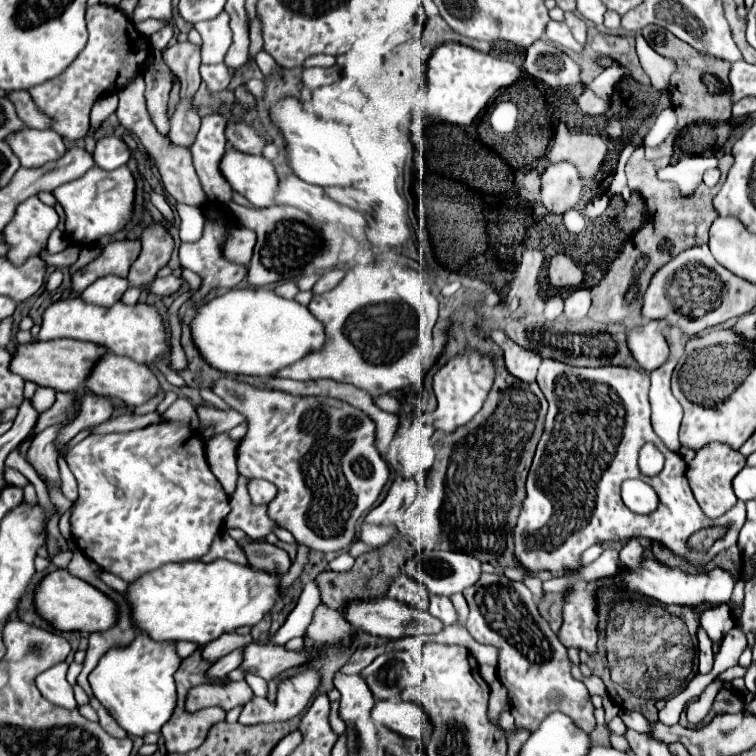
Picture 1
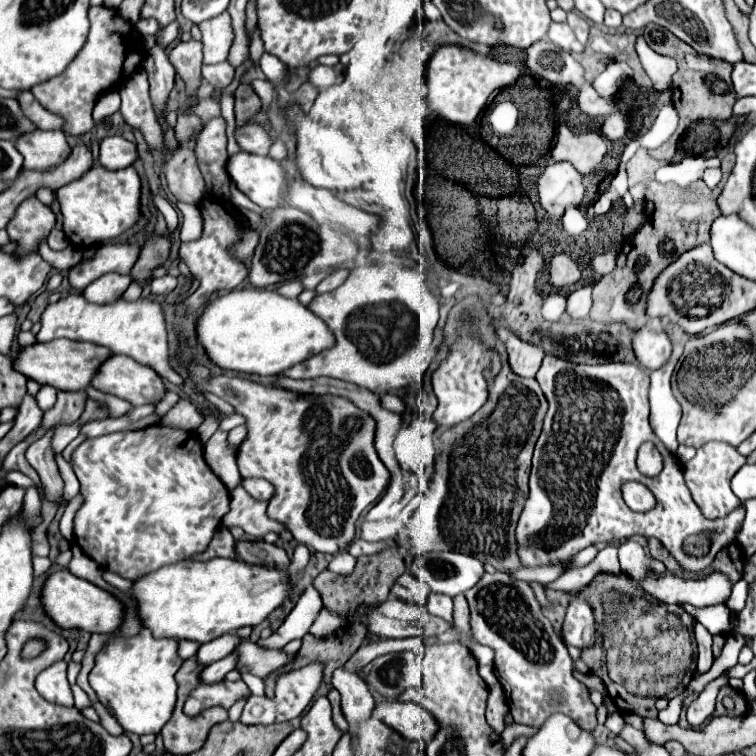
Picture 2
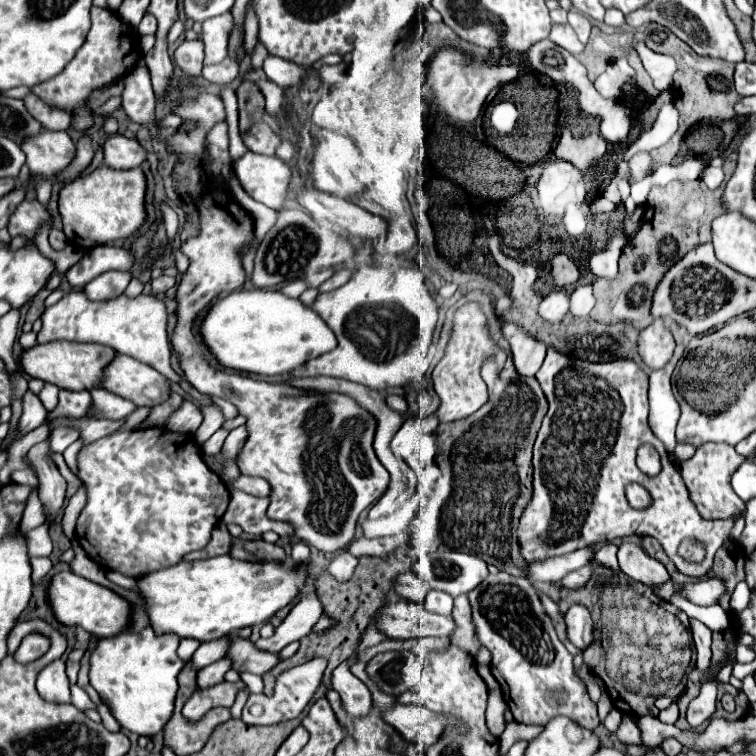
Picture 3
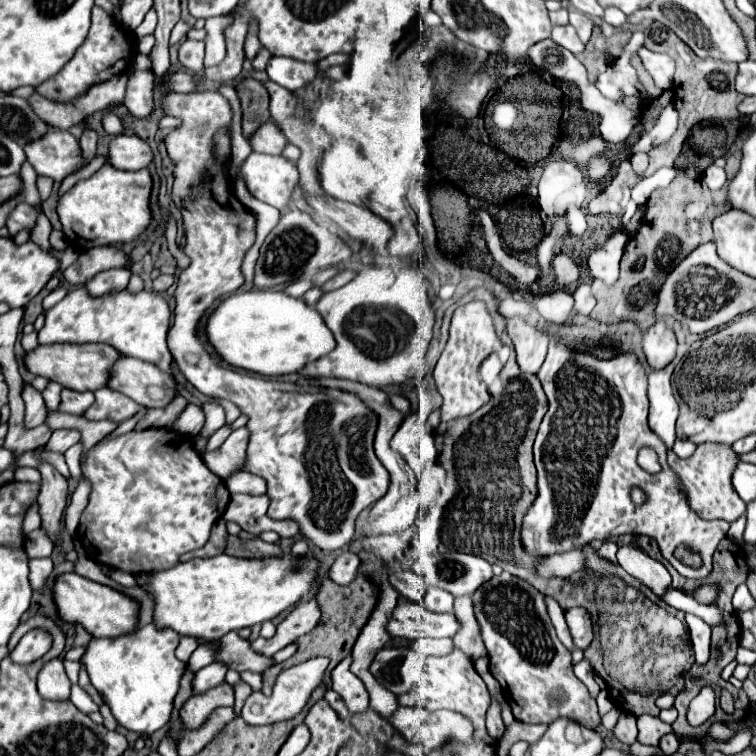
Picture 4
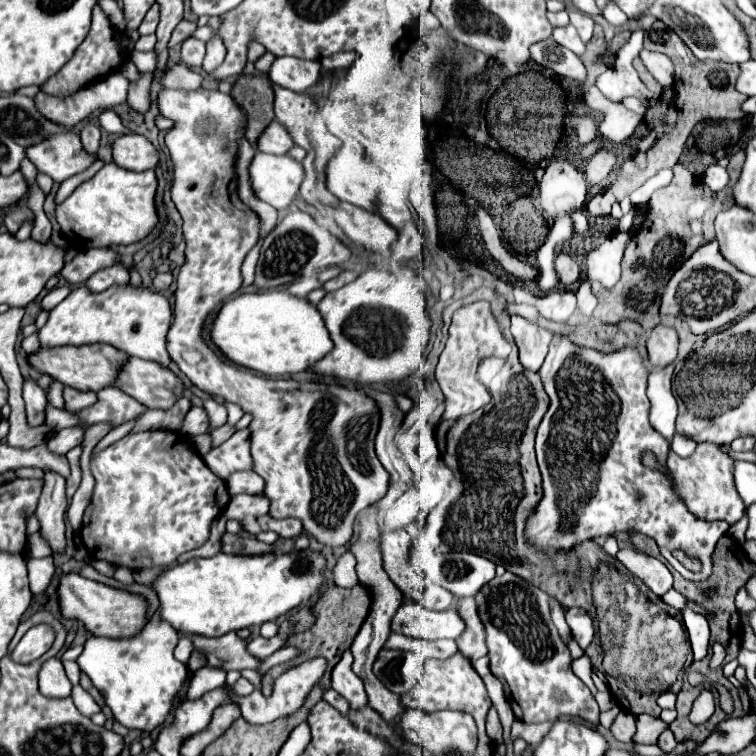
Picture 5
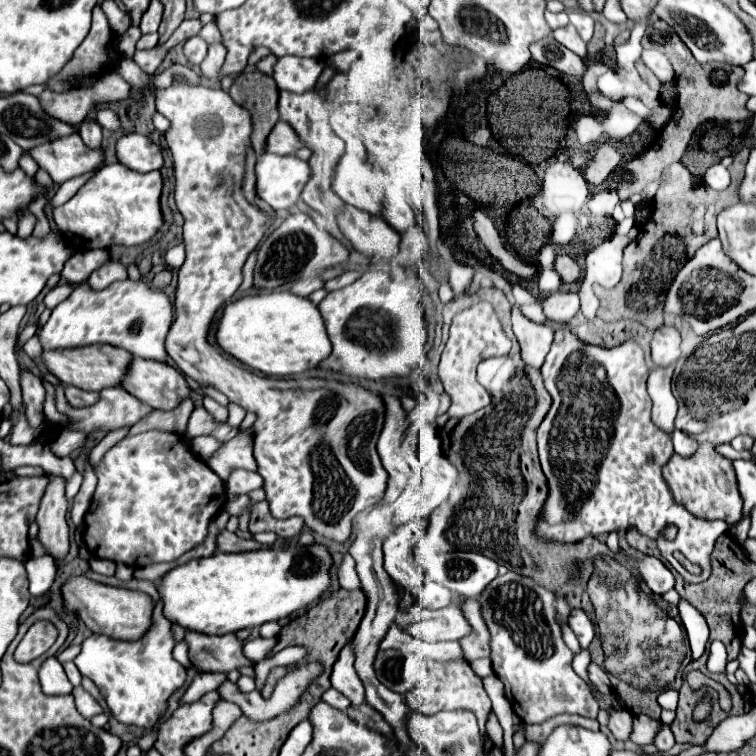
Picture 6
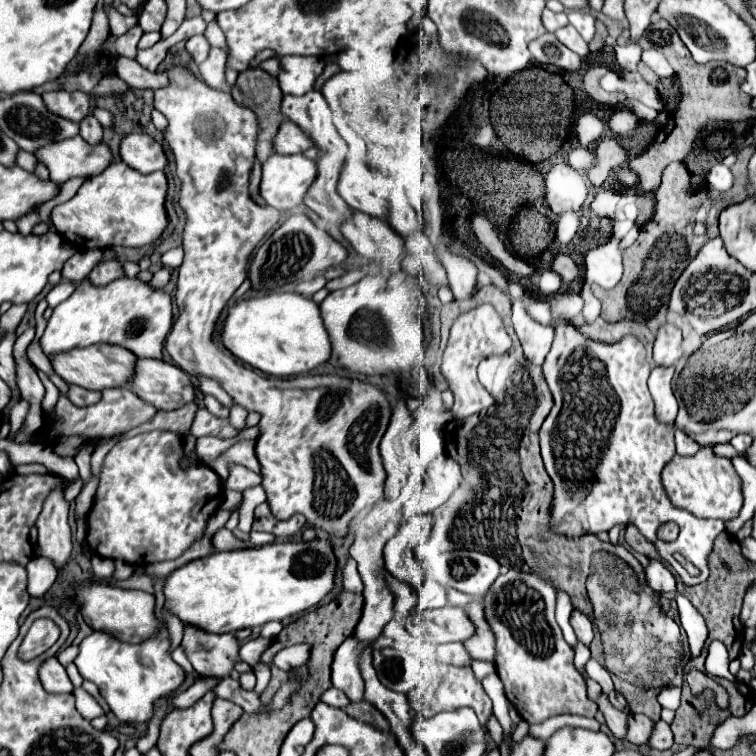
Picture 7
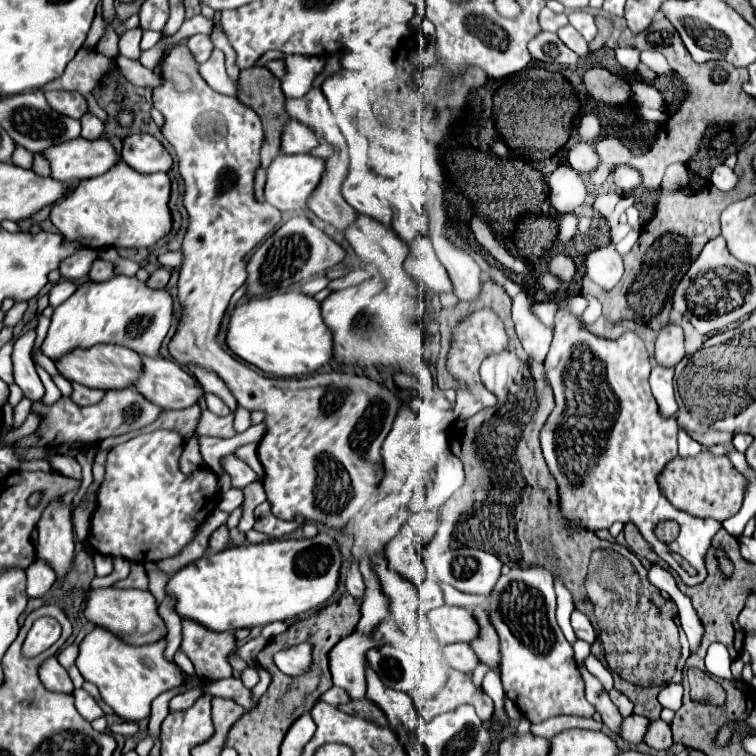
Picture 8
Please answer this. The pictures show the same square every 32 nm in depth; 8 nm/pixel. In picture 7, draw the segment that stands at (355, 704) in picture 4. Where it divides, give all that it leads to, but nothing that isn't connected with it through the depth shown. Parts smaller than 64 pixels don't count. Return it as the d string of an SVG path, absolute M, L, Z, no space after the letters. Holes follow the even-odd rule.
M348 638L334 656L332 664L332 686L342 690L352 702L364 700L364 680L358 668L358 652L360 642L356 638Z

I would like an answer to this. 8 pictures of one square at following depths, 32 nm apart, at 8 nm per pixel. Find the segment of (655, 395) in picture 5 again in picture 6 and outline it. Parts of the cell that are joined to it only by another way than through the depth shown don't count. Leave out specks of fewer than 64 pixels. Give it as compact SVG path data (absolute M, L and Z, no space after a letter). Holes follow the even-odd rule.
M674 366L654 368L648 378L648 394L652 398L652 422L666 434L674 432L678 402L672 394Z

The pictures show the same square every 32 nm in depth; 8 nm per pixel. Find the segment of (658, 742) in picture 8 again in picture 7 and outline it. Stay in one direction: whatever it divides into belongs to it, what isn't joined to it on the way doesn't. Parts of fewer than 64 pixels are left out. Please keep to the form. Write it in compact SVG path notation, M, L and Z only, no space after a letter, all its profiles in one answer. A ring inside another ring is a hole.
M656 722L656 728L652 732L652 740L650 740L650 746L656 746L658 750L670 750L670 746L674 744L674 738L672 738L672 730L666 722Z

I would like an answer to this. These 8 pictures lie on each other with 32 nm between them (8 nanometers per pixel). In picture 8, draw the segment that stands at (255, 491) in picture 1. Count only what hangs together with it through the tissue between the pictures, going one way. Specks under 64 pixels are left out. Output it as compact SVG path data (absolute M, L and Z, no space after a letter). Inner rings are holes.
M234 456L224 458L224 468L226 468L226 472L230 474L230 484L232 484L232 488L244 490L248 484L260 480L260 476L258 476L248 464L244 464L242 460L236 460Z

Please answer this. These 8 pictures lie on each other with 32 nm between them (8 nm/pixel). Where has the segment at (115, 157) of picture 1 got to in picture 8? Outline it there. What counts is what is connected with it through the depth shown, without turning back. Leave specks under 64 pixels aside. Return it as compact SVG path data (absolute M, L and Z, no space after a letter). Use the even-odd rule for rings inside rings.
M130 134L122 142L122 160L136 172L168 172L172 158L168 150L150 134Z

